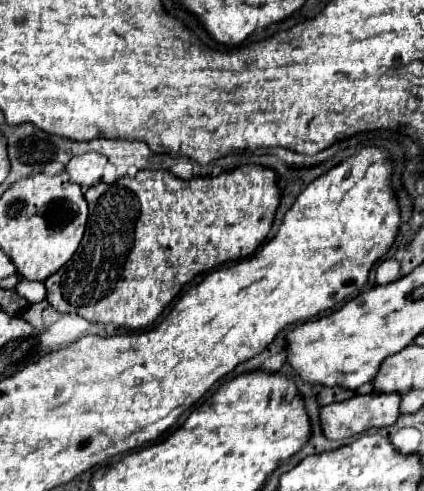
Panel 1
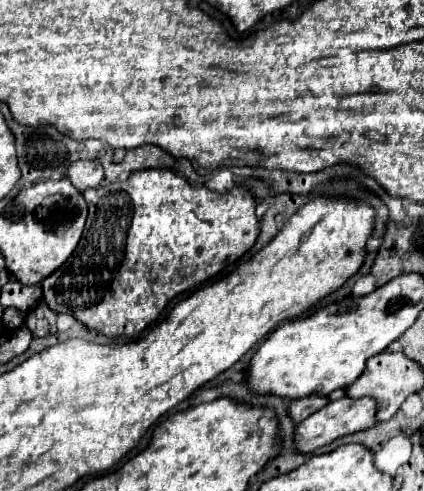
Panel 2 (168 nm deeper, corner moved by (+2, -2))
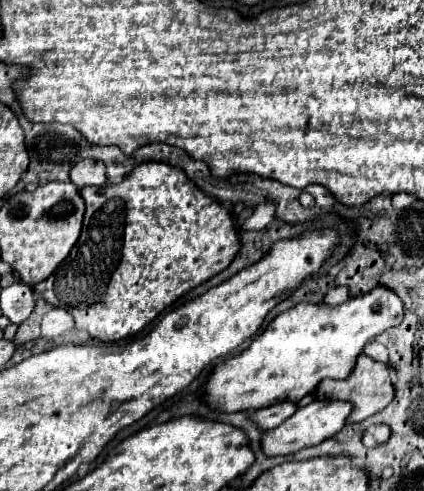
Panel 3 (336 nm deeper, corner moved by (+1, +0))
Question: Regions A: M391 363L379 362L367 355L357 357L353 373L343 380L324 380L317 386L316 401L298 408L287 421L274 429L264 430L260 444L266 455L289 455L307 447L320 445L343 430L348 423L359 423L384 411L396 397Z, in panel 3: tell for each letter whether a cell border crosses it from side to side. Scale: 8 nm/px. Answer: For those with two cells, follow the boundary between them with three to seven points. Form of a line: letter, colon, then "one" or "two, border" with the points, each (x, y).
A: two, border (317, 400), (323, 398), (348, 400), (352, 404), (347, 417), (348, 422)

